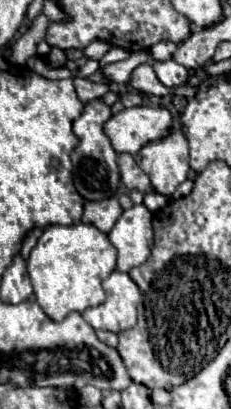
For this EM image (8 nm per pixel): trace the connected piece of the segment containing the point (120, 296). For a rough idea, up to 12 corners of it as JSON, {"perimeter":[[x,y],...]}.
{"perimeter":[[115,270],[103,280],[107,300],[81,316],[95,330],[137,324],[137,284]]}

